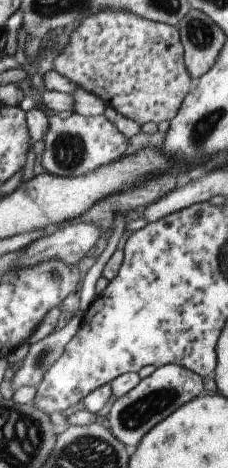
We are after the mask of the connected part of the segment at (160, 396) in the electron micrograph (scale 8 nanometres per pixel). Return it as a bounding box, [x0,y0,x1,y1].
[106,364,203,447]

